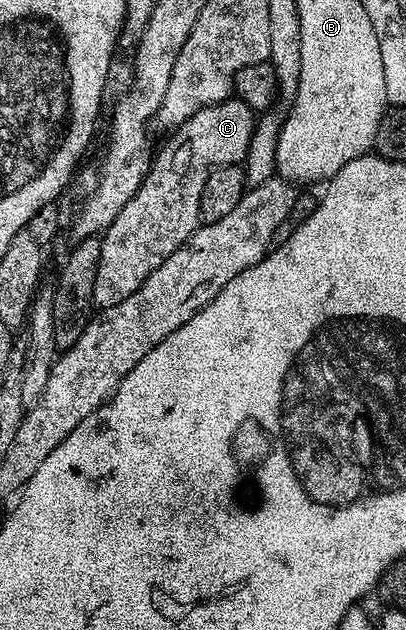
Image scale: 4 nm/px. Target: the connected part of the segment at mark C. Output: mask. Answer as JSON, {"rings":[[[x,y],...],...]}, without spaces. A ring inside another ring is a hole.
{"rings":[[[229,97],[220,103],[198,109],[194,117],[190,117],[169,134],[172,136],[169,137],[168,144],[157,155],[155,152],[138,193],[134,193],[134,197],[130,197],[130,201],[122,205],[122,213],[114,217],[100,239],[102,253],[98,261],[98,277],[94,277],[94,304],[97,308],[113,307],[118,305],[118,301],[126,301],[126,297],[137,291],[142,281],[146,281],[146,277],[150,277],[150,273],[154,273],[154,269],[158,269],[158,265],[166,261],[166,257],[174,254],[196,232],[202,223],[202,189],[206,189],[210,173],[216,167],[235,167],[244,163],[251,138],[254,137],[257,118],[257,112],[245,105],[243,98]]]}

